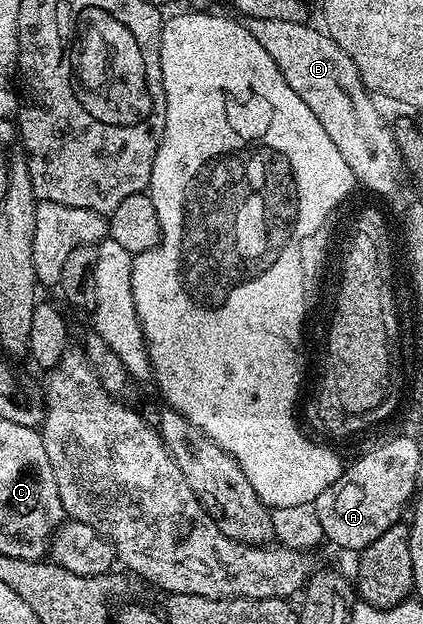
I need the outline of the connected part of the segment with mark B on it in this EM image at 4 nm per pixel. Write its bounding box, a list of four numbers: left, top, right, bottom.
[245,18,405,194]

